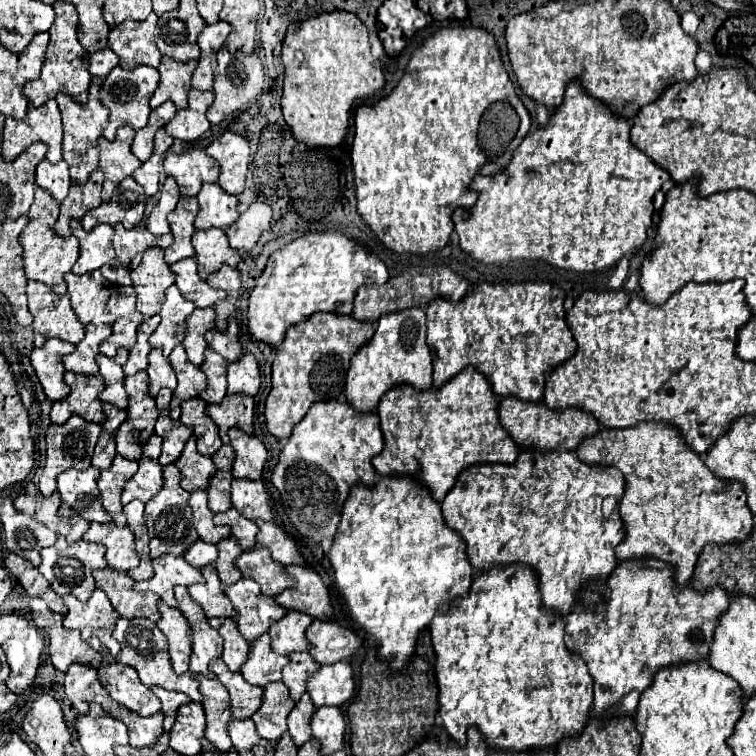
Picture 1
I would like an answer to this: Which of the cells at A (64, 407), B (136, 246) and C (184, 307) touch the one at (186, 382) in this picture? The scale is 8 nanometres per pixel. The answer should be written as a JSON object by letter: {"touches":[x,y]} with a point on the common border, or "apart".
{"A":"apart","B":"apart","C":{"touches":[173,348]}}

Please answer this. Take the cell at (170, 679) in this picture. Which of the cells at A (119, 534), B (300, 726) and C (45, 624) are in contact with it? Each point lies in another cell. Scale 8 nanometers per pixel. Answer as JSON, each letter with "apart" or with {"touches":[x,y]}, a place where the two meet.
{"A":"apart","B":"apart","C":"apart"}

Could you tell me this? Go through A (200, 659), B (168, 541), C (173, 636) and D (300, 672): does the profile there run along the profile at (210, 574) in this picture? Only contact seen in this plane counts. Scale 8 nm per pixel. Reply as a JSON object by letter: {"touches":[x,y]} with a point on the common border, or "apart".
{"A":{"touches":[197,603]},"B":"apart","C":"apart","D":"apart"}

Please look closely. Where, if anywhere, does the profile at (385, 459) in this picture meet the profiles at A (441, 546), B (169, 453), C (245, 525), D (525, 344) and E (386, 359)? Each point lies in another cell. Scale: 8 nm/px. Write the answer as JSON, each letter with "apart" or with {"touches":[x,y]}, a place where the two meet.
{"A":{"touches":[414,482]},"B":"apart","C":"apart","D":{"touches":[478,372]},"E":{"touches":[399,386]}}

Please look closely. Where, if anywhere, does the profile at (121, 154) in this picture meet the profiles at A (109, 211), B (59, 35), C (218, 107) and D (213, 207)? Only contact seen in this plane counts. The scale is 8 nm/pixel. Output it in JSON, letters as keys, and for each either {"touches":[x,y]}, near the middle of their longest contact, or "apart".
{"A":{"touches":[124,178]},"B":"apart","C":"apart","D":"apart"}

